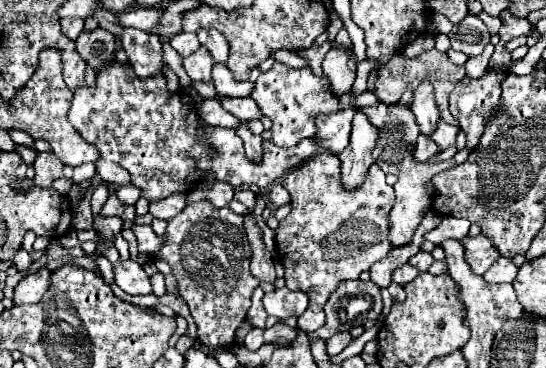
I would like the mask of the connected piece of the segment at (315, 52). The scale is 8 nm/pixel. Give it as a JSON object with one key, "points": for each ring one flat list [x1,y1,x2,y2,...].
{"points":[[324,43,324,45,320,45,320,47,310,47,308,51,300,51,298,55,300,57,306,57,308,59,308,63,310,63,310,69,314,71,314,75,318,75,318,77,322,77,324,73,322,73,322,59,324,59,324,55,326,55,326,51,330,49,332,45,330,43]]}

